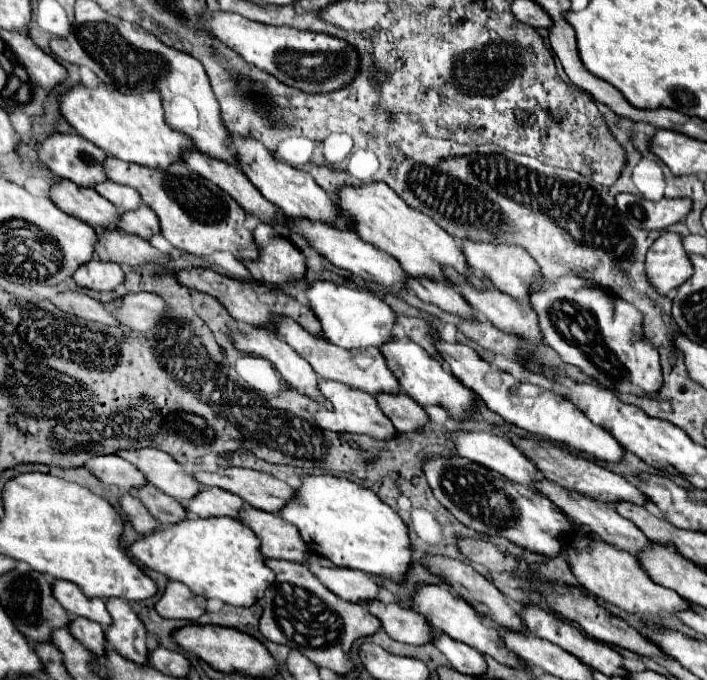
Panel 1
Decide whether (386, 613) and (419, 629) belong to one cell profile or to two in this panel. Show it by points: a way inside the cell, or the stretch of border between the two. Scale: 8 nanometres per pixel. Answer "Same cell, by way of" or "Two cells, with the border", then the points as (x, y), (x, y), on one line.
Same cell, by way of (410, 621)

